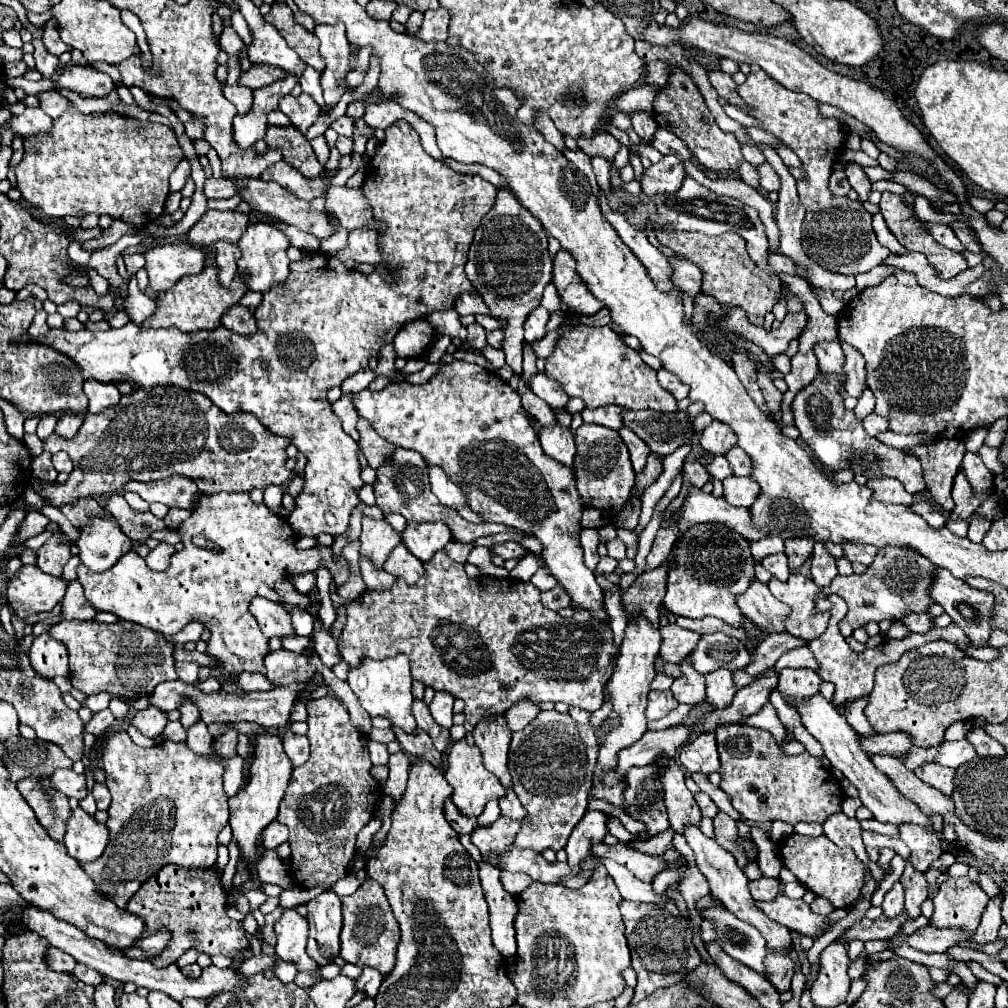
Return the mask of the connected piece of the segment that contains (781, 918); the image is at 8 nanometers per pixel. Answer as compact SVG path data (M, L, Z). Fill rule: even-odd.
M781 882L779 894L771 902L755 902L761 912L765 912L769 918L773 918L777 924L795 930L805 936L815 936L823 930L823 916L817 916L809 910L809 906L803 900L791 900L785 896L785 884Z

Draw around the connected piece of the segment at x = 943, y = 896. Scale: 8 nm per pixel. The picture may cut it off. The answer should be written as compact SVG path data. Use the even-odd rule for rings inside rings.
M967 876L963 878L949 878L945 882L937 896L933 896L935 902L935 914L931 918L931 924L937 928L963 928L971 936L979 926L983 904L989 902L987 894L981 890L981 886L971 884Z

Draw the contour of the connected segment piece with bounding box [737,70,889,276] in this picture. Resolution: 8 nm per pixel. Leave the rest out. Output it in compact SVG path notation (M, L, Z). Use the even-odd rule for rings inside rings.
M763 70L747 74L747 80L739 86L737 92L751 108L749 116L757 118L765 132L773 134L779 142L789 146L799 156L801 168L807 174L797 182L797 192L807 212L803 222L805 254L819 266L835 274L857 276L879 266L889 256L889 250L875 238L875 232L871 228L871 214L863 208L861 202L837 198L829 190L829 176L835 162L845 150L845 138L849 132L843 122L837 118L821 116L817 102L813 102L807 94L787 90L785 86L769 78Z

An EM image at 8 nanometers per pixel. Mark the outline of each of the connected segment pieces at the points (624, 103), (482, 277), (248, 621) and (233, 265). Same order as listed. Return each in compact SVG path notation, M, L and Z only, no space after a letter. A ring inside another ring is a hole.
M645 84L637 86L637 88L629 88L627 92L617 96L615 106L617 106L619 112L623 112L627 116L631 116L633 112L641 112L641 110L651 112L653 110L653 100L655 100L657 94L659 92L655 88L645 86Z
M499 188L495 206L483 216L473 244L469 248L469 260L465 264L465 274L469 282L475 286L483 302L489 306L489 316L495 320L503 320L503 352L507 356L507 364L511 366L513 374L521 378L517 388L523 408L541 424L551 426L555 424L555 414L551 408L537 398L531 388L523 382L523 324L525 316L537 308L541 302L543 288L551 282L553 262L547 252L547 232L543 230L541 222L525 210L511 190Z
M249 492L203 494L191 516L181 522L177 530L185 548L173 554L171 566L165 572L149 570L145 559L130 551L103 574L79 566L79 580L85 588L87 600L97 610L117 614L121 620L141 624L155 632L173 636L189 622L201 622L207 628L213 626L211 656L221 668L221 678L233 678L241 672L265 674L263 658L269 654L269 638L263 636L257 620L249 612L249 602L255 596L273 600L291 614L297 606L307 610L313 604L313 598L299 594L291 584L293 576L317 572L325 566L329 568L337 588L349 578L349 564L343 554L335 556L331 546L297 550L297 536L287 520L273 514L265 502L255 504L249 498ZM197 534L205 534L225 550L215 554L193 546L191 538ZM231 658L235 658L239 666L231 666Z
M215 242L217 252L217 266L219 266L219 282L223 286L229 286L237 272L237 258L241 256L241 250L237 244L231 242Z

